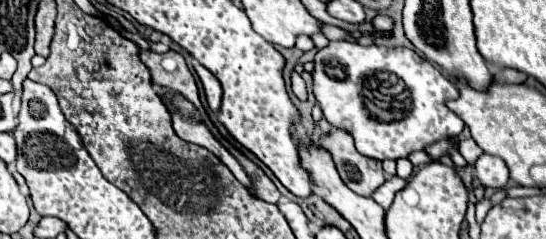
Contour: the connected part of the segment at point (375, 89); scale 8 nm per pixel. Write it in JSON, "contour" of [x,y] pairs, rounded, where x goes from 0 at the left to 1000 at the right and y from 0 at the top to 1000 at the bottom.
{"contour":[[[643,167],[603,176],[592,209],[577,226],[573,385],[592,460],[592,485],[614,536],[636,544],[650,586],[650,619],[665,653],[687,669],[745,661],[760,628],[778,628],[782,611],[804,586],[841,569],[852,527],[848,502],[841,502],[841,485],[833,485],[815,435],[819,418],[833,418],[841,402],[833,351],[815,326],[789,259],[782,259],[760,209],[742,192],[661,192]]]}

